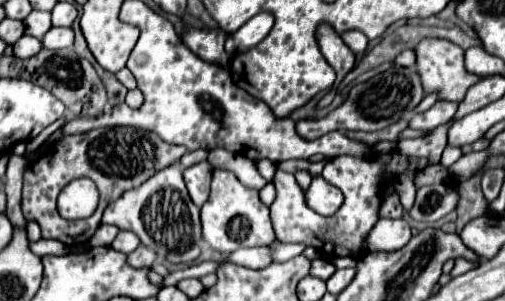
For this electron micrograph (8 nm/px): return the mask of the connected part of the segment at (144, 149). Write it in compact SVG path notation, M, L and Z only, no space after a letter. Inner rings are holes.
M125 126L97 128L97 130L91 130L85 134L77 134L77 136L63 136L61 140L55 142L51 154L39 156L25 170L23 200L21 200L23 216L27 218L27 222L39 224L43 238L59 240L65 246L75 246L83 240L89 240L95 234L95 230L101 224L101 214L109 202L117 200L123 192L141 186L147 178L151 178L159 170L167 168L169 164L179 162L185 152L187 152L185 146L167 144L157 134L151 134L149 130L125 128ZM81 176L95 180L95 184L101 192L99 208L95 210L93 216L89 216L85 220L65 220L57 212L57 194L71 180L81 178Z

